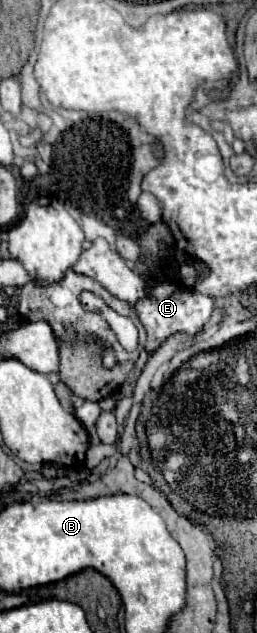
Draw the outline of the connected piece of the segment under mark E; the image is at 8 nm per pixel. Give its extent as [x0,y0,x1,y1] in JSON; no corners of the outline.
[135,280,213,352]

